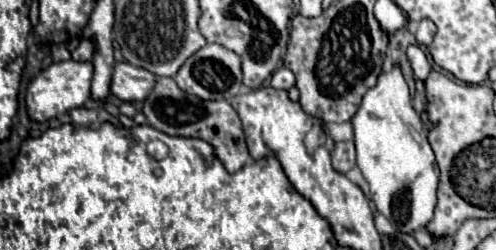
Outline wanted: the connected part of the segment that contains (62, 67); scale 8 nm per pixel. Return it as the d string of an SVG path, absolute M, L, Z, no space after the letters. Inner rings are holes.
M65 60L65 62L53 62L45 70L41 70L29 82L29 88L27 88L27 94L25 94L29 118L35 120L35 122L45 122L45 120L55 118L55 116L59 116L59 114L63 114L71 108L83 106L85 100L91 96L91 76L93 76L91 62Z

